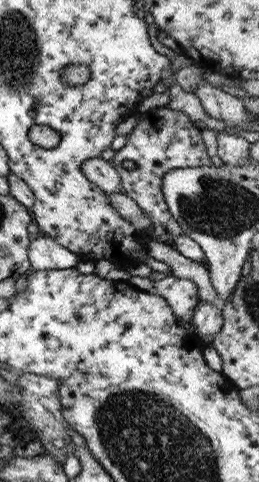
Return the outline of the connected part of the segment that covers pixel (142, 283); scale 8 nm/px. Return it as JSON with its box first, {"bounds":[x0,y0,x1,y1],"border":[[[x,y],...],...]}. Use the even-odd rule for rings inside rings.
{"bounds":[128,275,197,321],"border":[[[168,275],[158,281],[148,277],[131,276],[128,282],[144,292],[163,298],[174,316],[189,321],[197,305],[196,285],[188,279],[179,279]]]}

